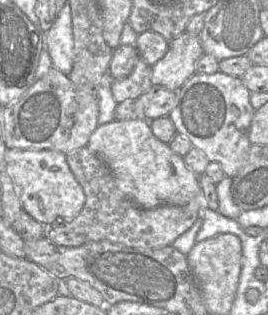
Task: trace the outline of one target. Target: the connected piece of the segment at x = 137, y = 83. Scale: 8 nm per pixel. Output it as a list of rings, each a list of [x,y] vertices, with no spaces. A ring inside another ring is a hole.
[[[139,59],[132,72],[123,79],[113,79],[111,92],[117,103],[127,99],[136,99],[148,92],[153,86],[151,82],[152,66]]]

